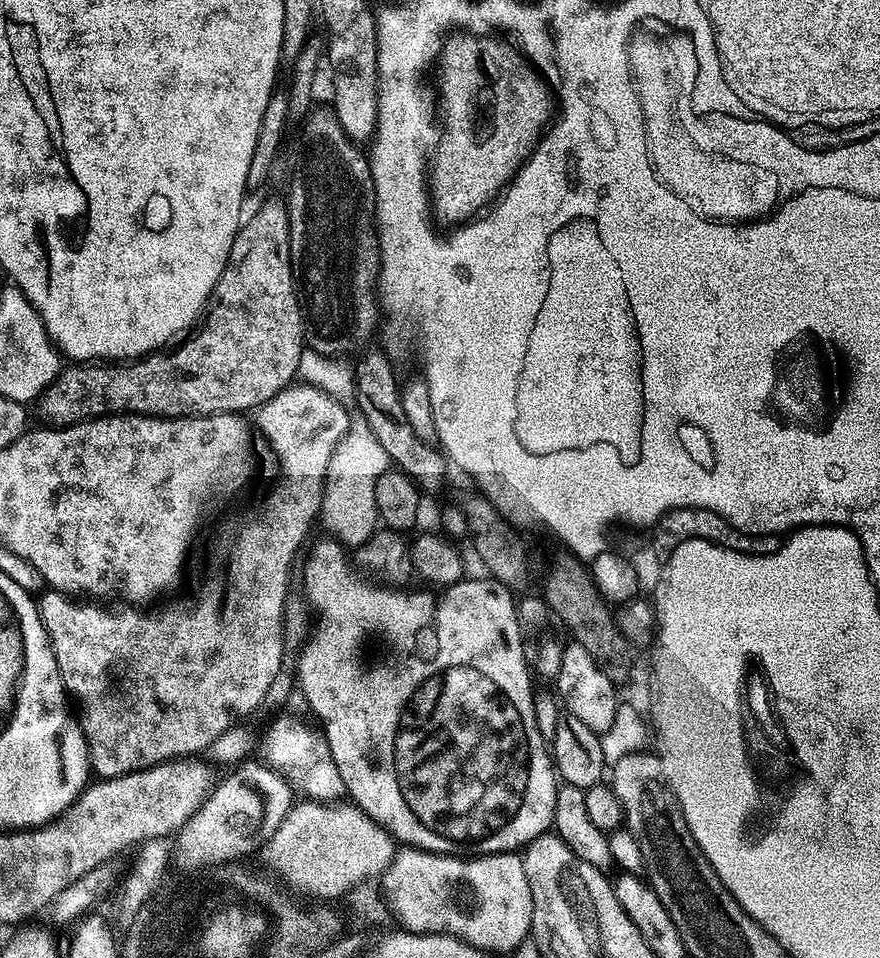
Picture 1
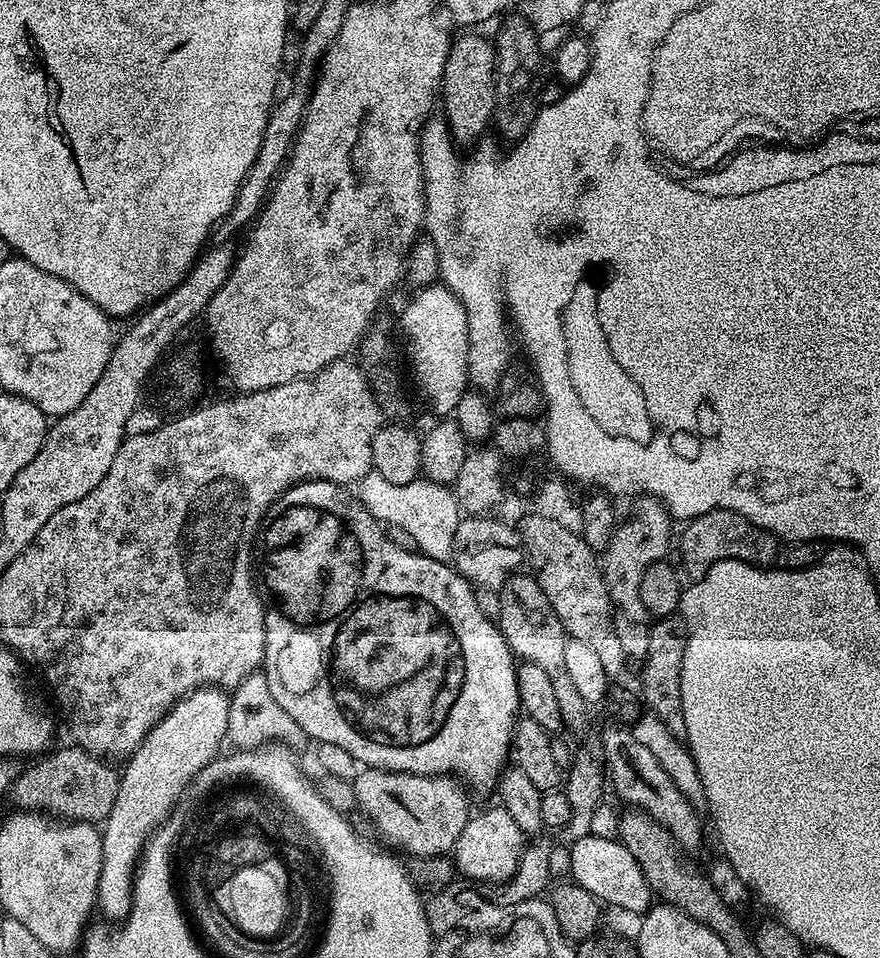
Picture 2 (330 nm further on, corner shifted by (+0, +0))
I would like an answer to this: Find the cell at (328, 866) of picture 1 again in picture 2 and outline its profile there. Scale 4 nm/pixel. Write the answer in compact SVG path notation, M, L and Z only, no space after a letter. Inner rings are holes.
M361 767L352 785L359 811L364 811L372 819L373 826L381 832L379 835L385 841L394 844L401 853L409 857L448 856L455 849L458 834L462 834L470 815L469 793L462 787L461 781L448 774L417 776L414 772L387 772L381 768Z

